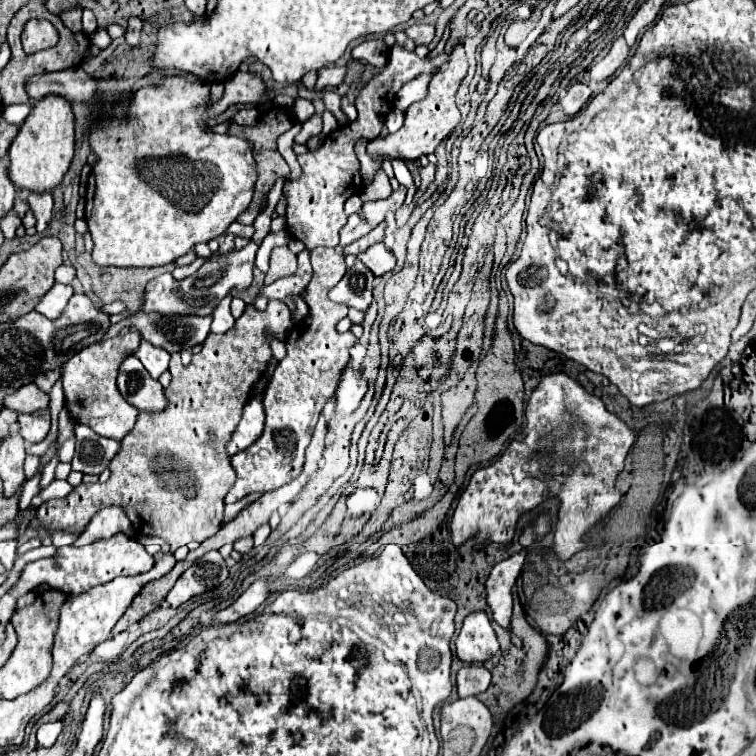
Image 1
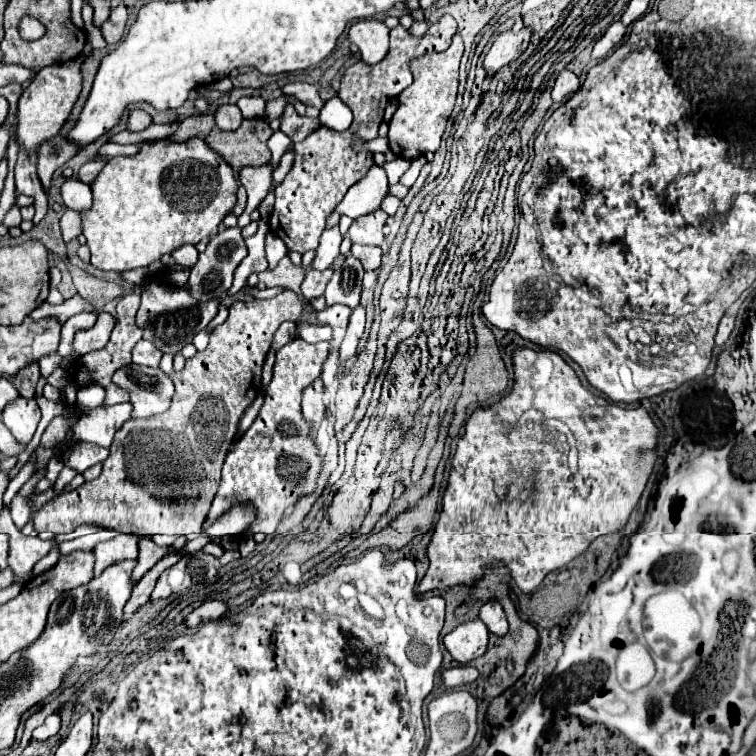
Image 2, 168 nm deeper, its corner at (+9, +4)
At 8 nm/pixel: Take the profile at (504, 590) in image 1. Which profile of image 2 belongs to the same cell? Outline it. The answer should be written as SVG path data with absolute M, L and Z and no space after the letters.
M490 599L488 603L482 605L480 619L488 625L490 633L494 633L494 635L504 635L508 631L508 621L506 621L504 609L500 607L498 599Z

